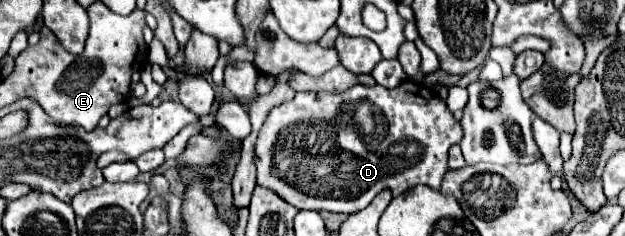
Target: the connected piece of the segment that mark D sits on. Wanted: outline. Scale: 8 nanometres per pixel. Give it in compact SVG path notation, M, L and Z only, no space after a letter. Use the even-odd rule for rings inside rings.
M410 80L396 88L352 86L342 94L328 92L298 92L294 100L276 106L260 130L256 144L258 184L278 192L286 202L300 210L328 210L354 214L366 208L376 194L390 190L398 196L418 184L434 190L440 188L442 176L448 170L448 148L462 140L462 128L452 118L446 102L436 90ZM364 106L370 106L366 112Z

